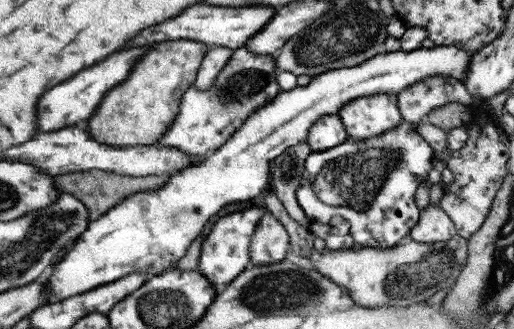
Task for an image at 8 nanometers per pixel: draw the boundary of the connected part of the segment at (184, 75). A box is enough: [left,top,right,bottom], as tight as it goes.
[86,40,208,146]

